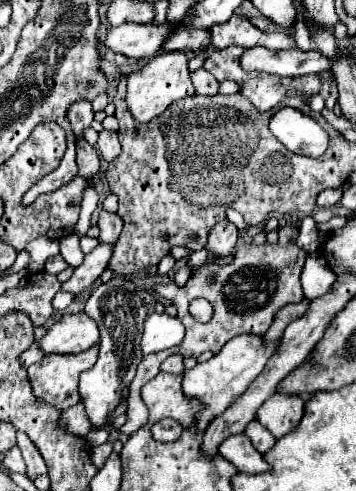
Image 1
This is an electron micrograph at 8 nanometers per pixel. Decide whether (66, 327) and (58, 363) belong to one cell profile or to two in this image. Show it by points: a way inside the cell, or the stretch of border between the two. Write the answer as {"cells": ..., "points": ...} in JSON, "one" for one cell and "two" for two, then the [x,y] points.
{"cells":"two","points":[[44,353],[80,354],[85,350],[90,350],[92,347],[98,346]]}

